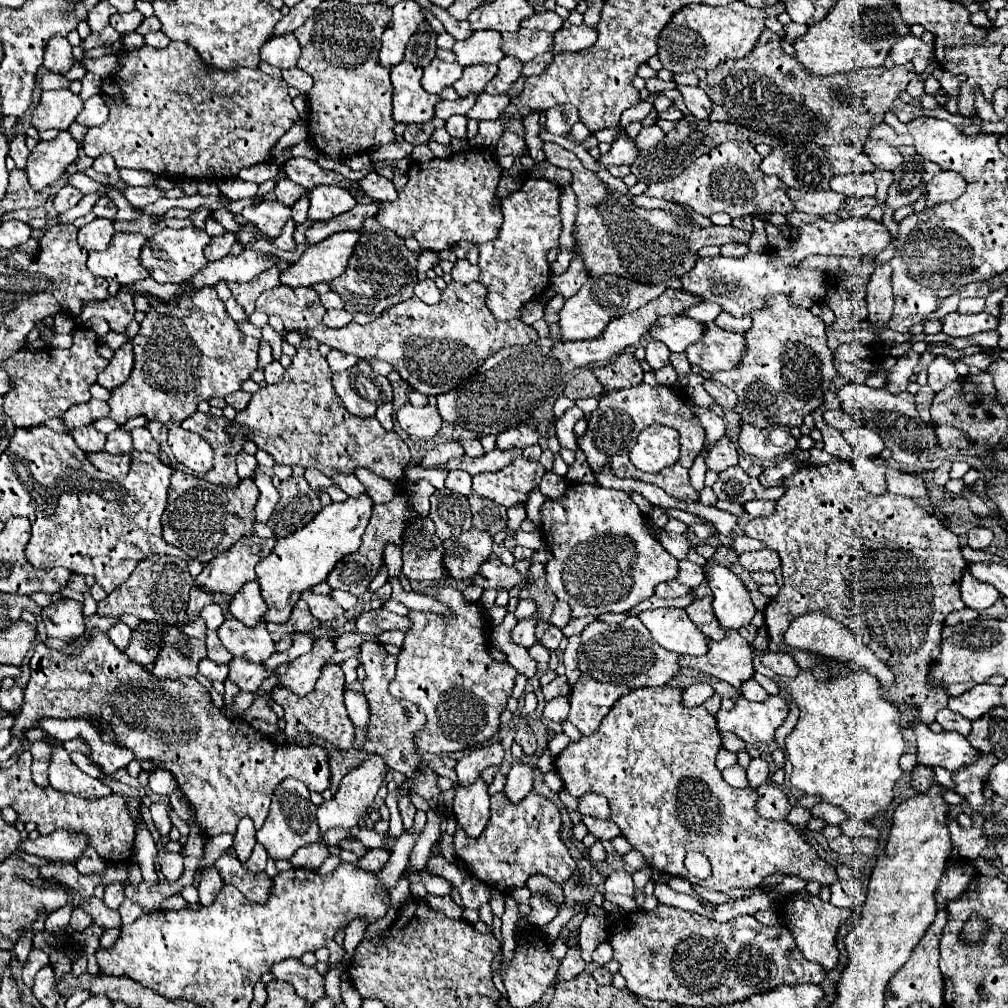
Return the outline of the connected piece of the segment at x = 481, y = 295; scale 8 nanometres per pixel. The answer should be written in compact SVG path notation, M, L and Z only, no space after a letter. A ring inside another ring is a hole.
M450 282L442 290L442 300L436 306L424 304L420 298L412 296L382 312L372 324L350 322L344 328L332 330L324 324L304 330L306 336L316 338L330 348L354 354L362 360L374 358L392 364L392 368L418 392L426 396L446 394L454 390L464 378L472 376L476 368L494 352L506 346L524 346L538 340L532 326L526 326L520 318L516 320L496 320L486 306L484 284L456 284Z

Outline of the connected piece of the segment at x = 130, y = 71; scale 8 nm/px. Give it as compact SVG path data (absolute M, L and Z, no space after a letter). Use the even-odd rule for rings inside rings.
M170 42L166 48L162 50L154 50L150 46L142 46L136 52L118 52L118 62L120 62L120 70L114 76L116 84L122 88L122 94L126 96L126 104L114 104L114 100L106 94L102 94L106 98L106 102L110 104L110 116L108 122L98 126L98 128L90 128L86 134L86 140L82 144L84 152L92 158L98 158L102 154L110 154L116 160L118 168L134 168L134 170L148 170L154 172L158 176L184 176L184 178L192 178L192 180L224 180L224 178L234 178L242 168L260 164L260 162L268 162L270 160L270 148L278 142L278 138L282 134L286 134L296 122L298 122L298 112L292 106L292 98L288 94L288 84L284 84L284 80L278 78L270 78L268 74L256 70L256 68L236 68L236 70L218 70L208 66L206 62L200 60L200 54L184 42Z

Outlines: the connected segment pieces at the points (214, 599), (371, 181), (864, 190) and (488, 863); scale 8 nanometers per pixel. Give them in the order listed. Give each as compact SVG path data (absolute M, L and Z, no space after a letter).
M192 588L190 592L190 604L188 604L188 622L194 622L198 616L200 616L200 610L208 604L224 604L224 602L230 602L232 596L226 596L226 594L208 594L200 588Z
M376 171L367 174L360 180L360 186L364 188L366 196L372 200L396 200L398 192L393 183L384 180Z
M844 174L844 176L834 176L830 180L830 188L834 192L854 196L854 198L864 198L864 196L874 196L876 194L876 184L872 174Z
M534 790L520 800L520 804L508 804L508 800L504 800L504 792L494 794L490 822L480 838L470 840L470 836L464 836L460 826L456 826L454 852L472 876L506 894L522 888L530 874L540 872L560 884L568 880L576 868L574 858L562 842L562 818L558 806Z

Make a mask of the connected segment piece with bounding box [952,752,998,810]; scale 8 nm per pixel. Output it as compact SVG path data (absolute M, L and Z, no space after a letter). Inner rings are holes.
M980 752L980 760L952 772L952 780L956 784L954 792L958 792L968 804L972 804L974 810L978 810L986 802L982 788L988 780L988 772L996 764L996 760L998 760L996 756Z

